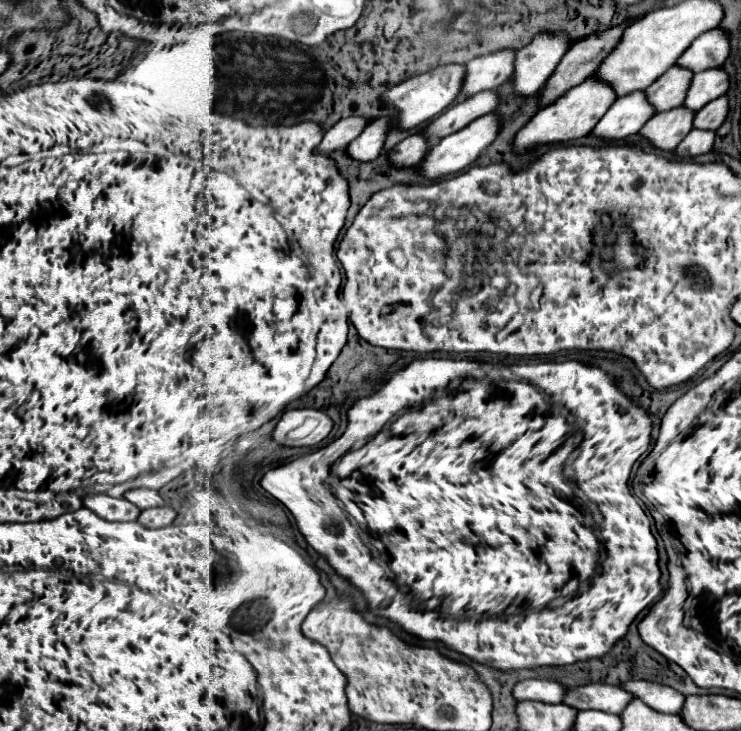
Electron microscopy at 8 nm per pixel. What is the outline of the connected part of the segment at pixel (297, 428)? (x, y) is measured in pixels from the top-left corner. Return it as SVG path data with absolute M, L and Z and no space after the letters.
M298 408L284 412L272 438L284 446L318 446L332 432L332 426L334 422L326 412Z

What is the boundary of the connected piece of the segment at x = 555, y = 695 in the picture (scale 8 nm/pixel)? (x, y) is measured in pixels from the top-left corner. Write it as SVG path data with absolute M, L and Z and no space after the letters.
M544 678L522 680L512 690L512 694L518 702L540 700L540 702L548 702L548 704L560 704L564 700L566 692L568 692L568 688L564 684L554 682L554 680L544 680Z

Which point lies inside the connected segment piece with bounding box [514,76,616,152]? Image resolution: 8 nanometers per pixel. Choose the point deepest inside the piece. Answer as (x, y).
(578, 111)

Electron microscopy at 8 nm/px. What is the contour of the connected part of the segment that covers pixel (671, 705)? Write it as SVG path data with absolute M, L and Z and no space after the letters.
M630 680L620 684L624 690L632 692L636 698L644 700L650 708L664 712L664 714L680 714L684 708L684 700L686 696L680 696L678 690L664 686L664 684L656 684L650 680Z

